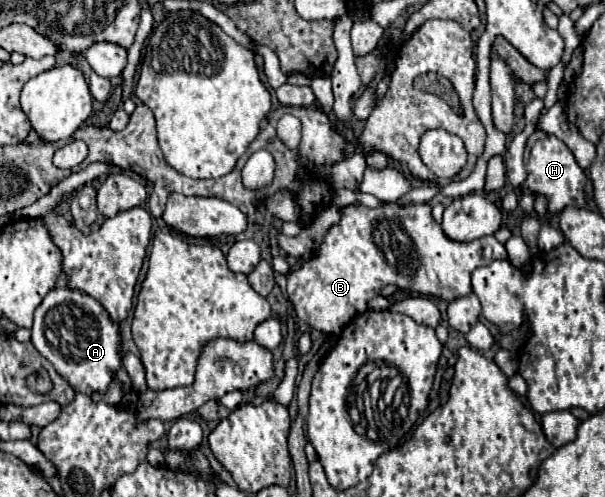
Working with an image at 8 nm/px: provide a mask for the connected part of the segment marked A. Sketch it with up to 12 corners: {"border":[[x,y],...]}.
{"border":[[52,289],[34,347],[78,393],[106,393],[120,325],[88,293]]}

